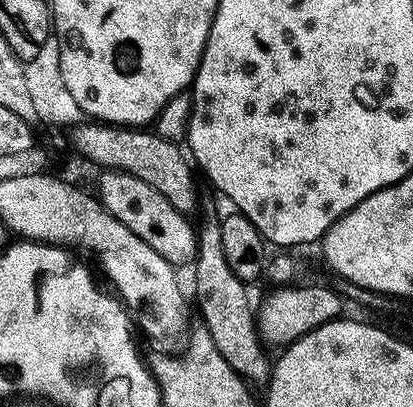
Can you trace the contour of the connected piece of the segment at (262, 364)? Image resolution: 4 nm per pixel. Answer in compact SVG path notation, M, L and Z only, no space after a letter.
M200 222L198 226L198 254L194 262L196 268L196 298L202 314L204 327L222 358L230 363L231 369L249 383L255 390L267 391L271 383L272 369L270 360L265 356L263 345L257 332L257 319L254 304L250 302L247 285L236 277L230 268L222 242L222 223Z

